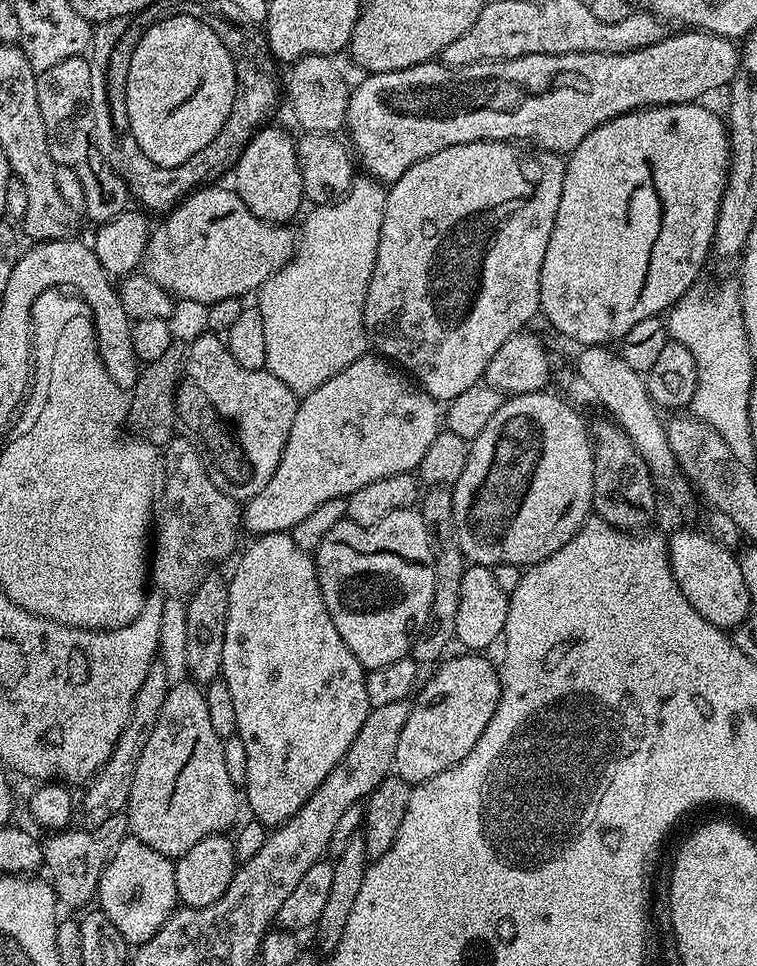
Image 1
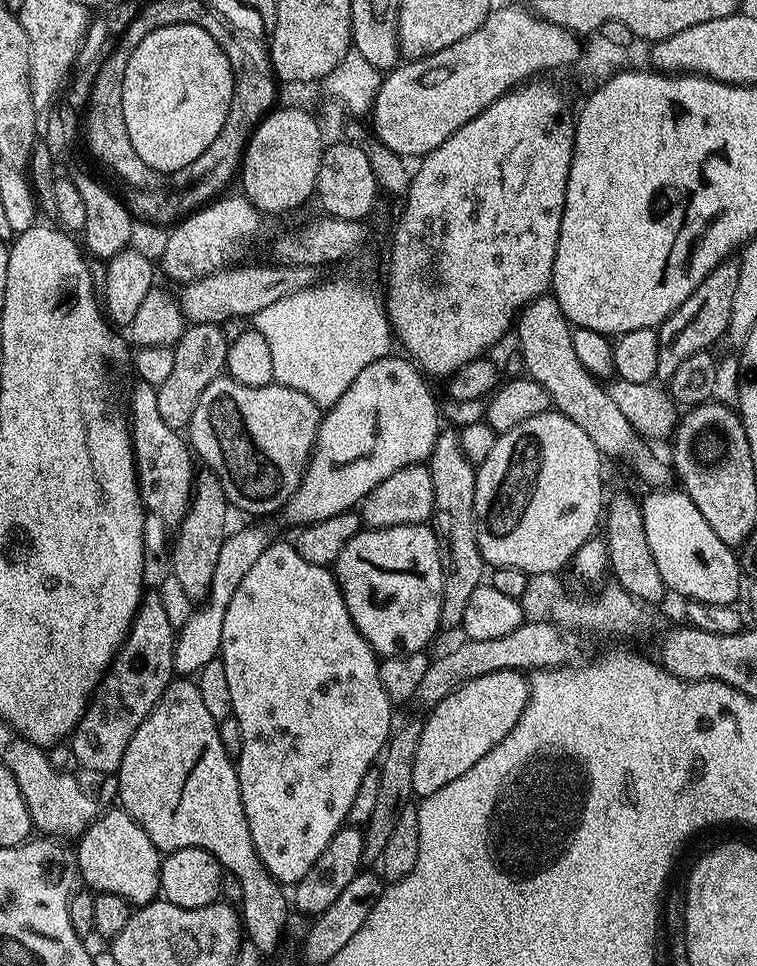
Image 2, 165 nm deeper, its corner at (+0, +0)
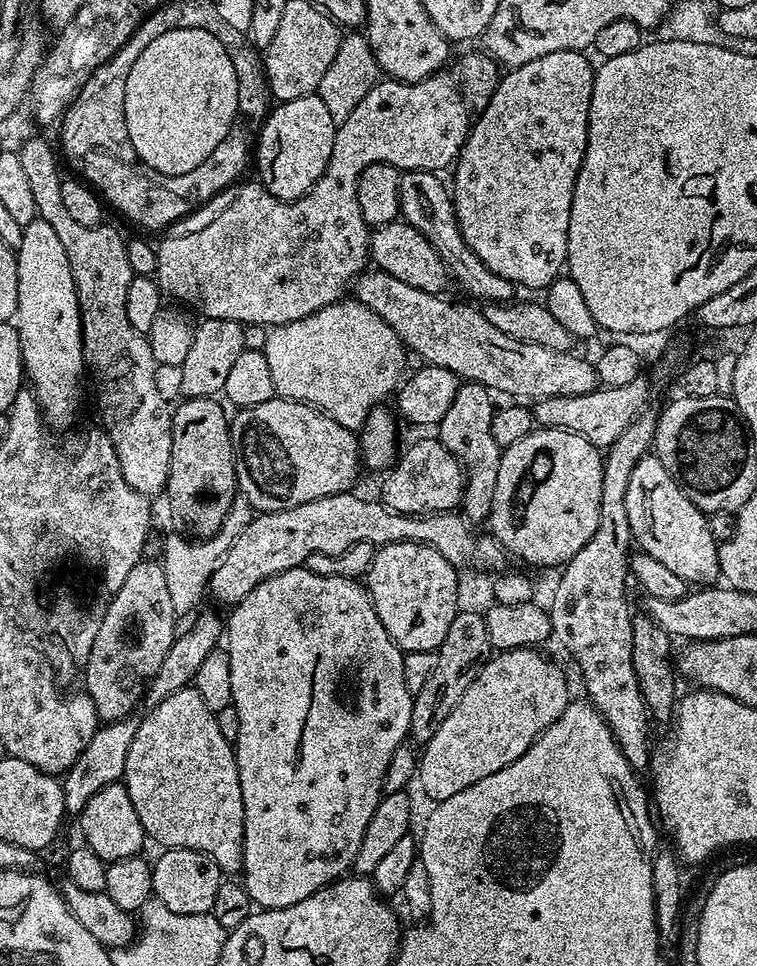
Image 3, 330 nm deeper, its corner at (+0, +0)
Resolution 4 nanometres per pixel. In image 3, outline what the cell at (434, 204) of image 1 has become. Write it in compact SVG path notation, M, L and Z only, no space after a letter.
M558 50L554 54L542 54L542 58L534 58L534 62L526 62L522 66L505 71L501 75L490 102L475 117L468 129L468 137L454 165L456 185L451 185L452 206L456 211L456 221L460 227L462 238L478 254L480 261L491 272L502 278L511 280L517 286L525 284L528 288L547 289L549 284L559 280L568 263L568 231L570 230L570 206L574 198L574 182L578 178L578 170L582 166L582 158L586 154L586 138L588 137L588 115L590 114L590 94L594 86L594 64L587 60L583 51L571 52Z

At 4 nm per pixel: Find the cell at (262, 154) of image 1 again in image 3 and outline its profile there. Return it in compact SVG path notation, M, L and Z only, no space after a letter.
M313 94L277 103L263 117L260 137L254 140L254 168L256 164L259 183L275 200L297 200L322 178L330 162L330 150L334 150L338 127L332 112L319 94Z

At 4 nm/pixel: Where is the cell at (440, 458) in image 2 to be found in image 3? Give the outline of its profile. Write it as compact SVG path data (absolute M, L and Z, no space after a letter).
M471 382L461 383L460 389L454 394L454 400L450 402L450 408L446 414L442 414L438 425L438 439L450 454L454 454L460 461L460 467L464 470L464 495L462 497L462 515L465 520L473 525L479 526L487 521L488 515L492 513L494 502L494 486L498 483L498 466L500 465L501 449L498 442L494 442L494 434L490 434L490 422L494 411L493 393L480 384Z

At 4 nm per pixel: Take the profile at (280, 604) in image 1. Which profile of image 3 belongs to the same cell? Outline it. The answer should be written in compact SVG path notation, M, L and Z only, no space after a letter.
M303 566L291 568L256 584L254 590L250 590L250 594L246 594L246 598L242 598L231 612L232 617L227 617L226 620L226 647L230 660L230 707L238 710L238 738L234 742L234 751L244 807L242 883L257 909L285 908L294 906L294 902L302 902L302 898L310 898L310 894L333 880L341 879L355 863L366 826L380 805L384 792L384 775L390 766L390 758L394 758L394 750L398 750L398 746L405 743L408 736L414 694L406 690L404 653L390 638L390 634L386 634L386 626L378 622L378 614L372 599L368 597L368 589L359 579L314 574Z

